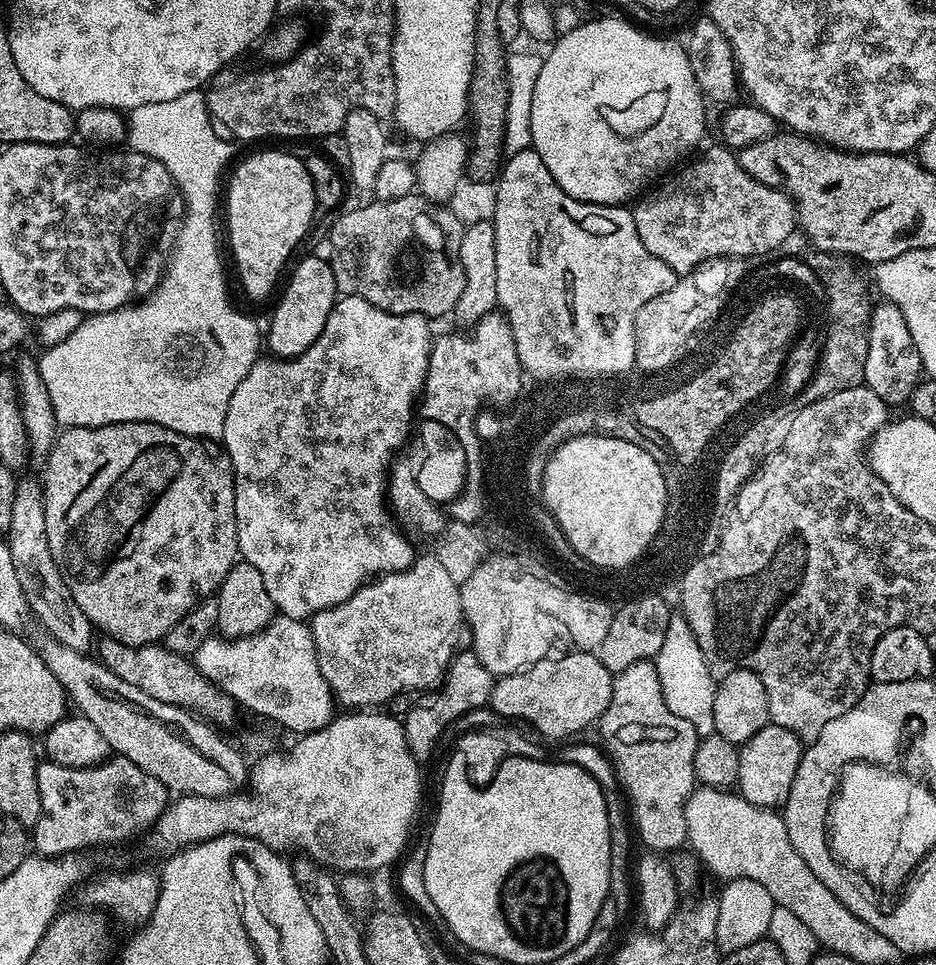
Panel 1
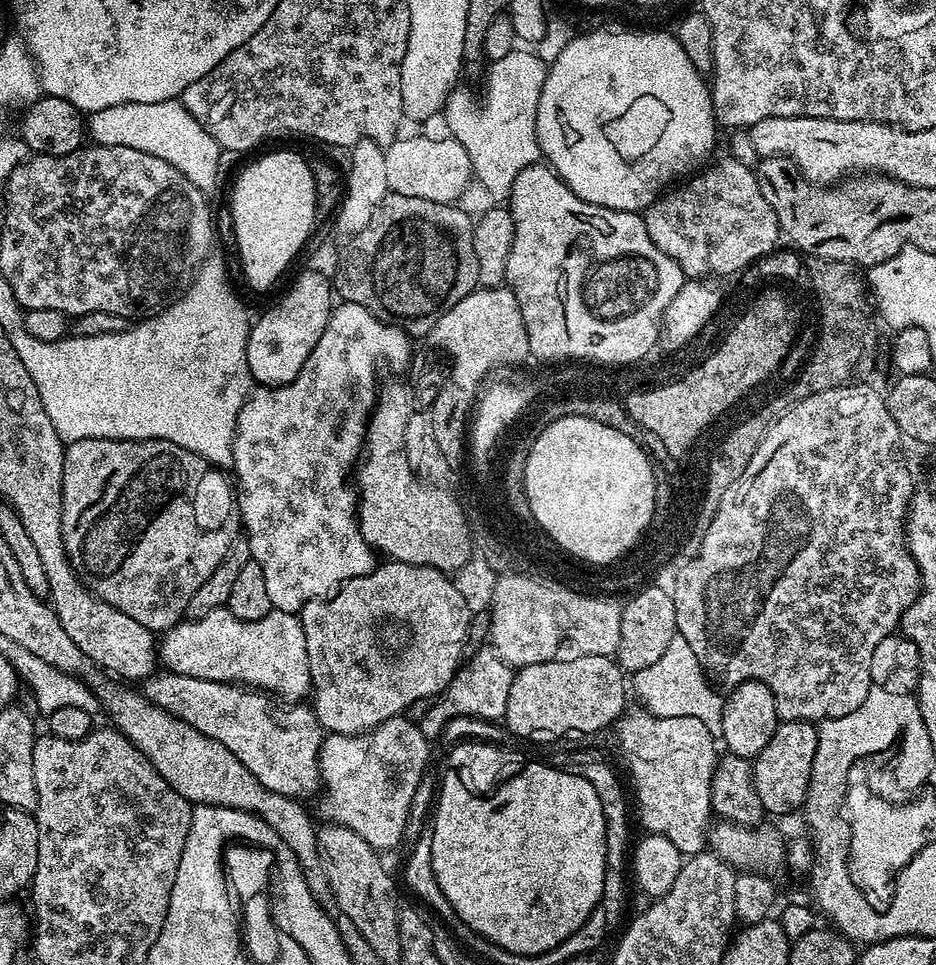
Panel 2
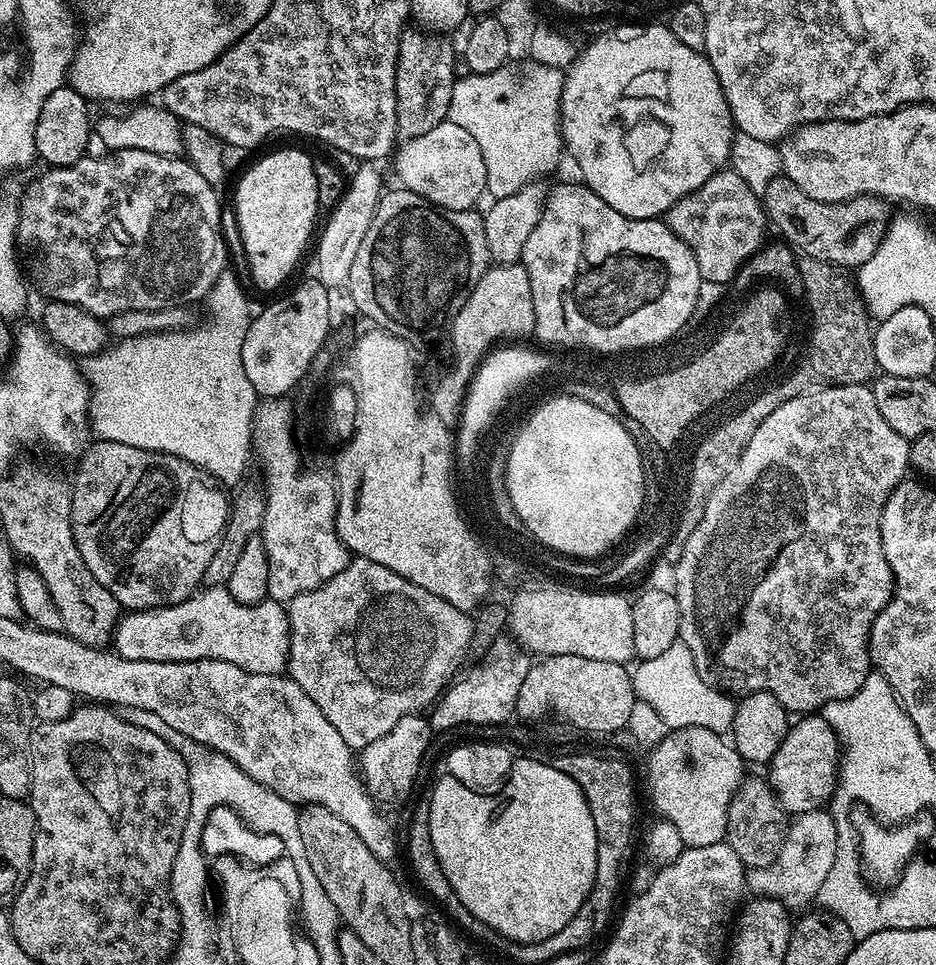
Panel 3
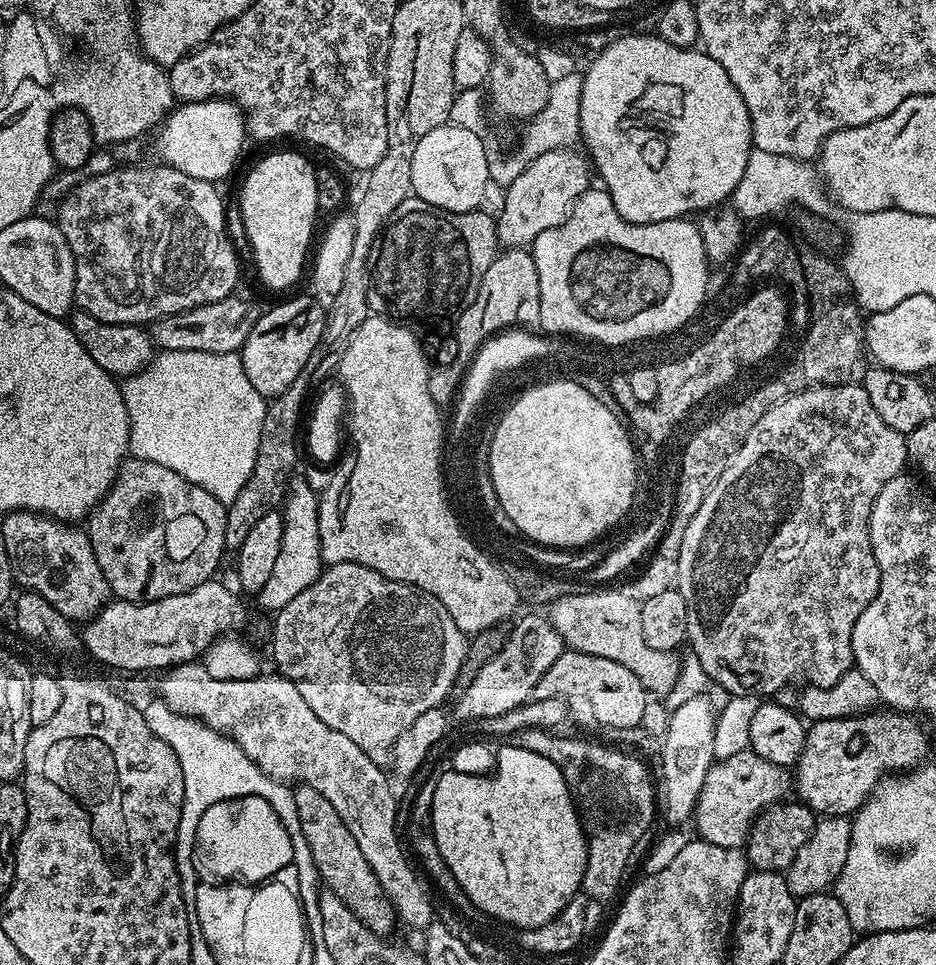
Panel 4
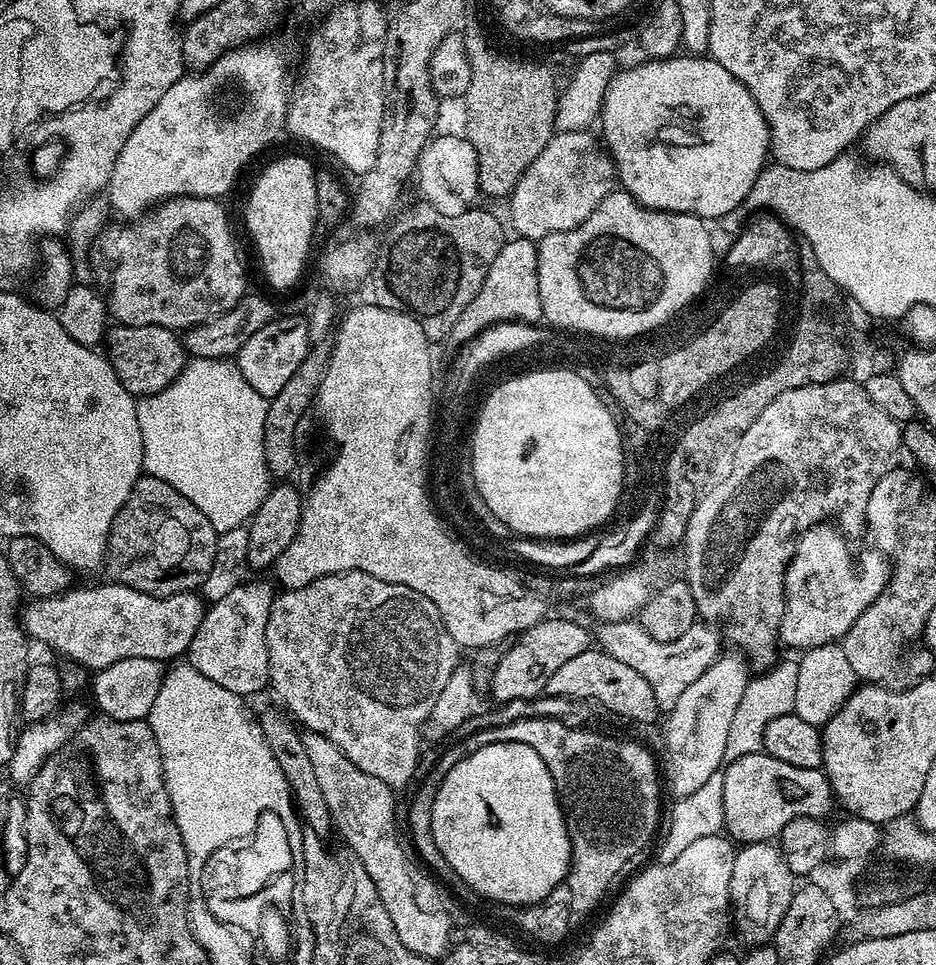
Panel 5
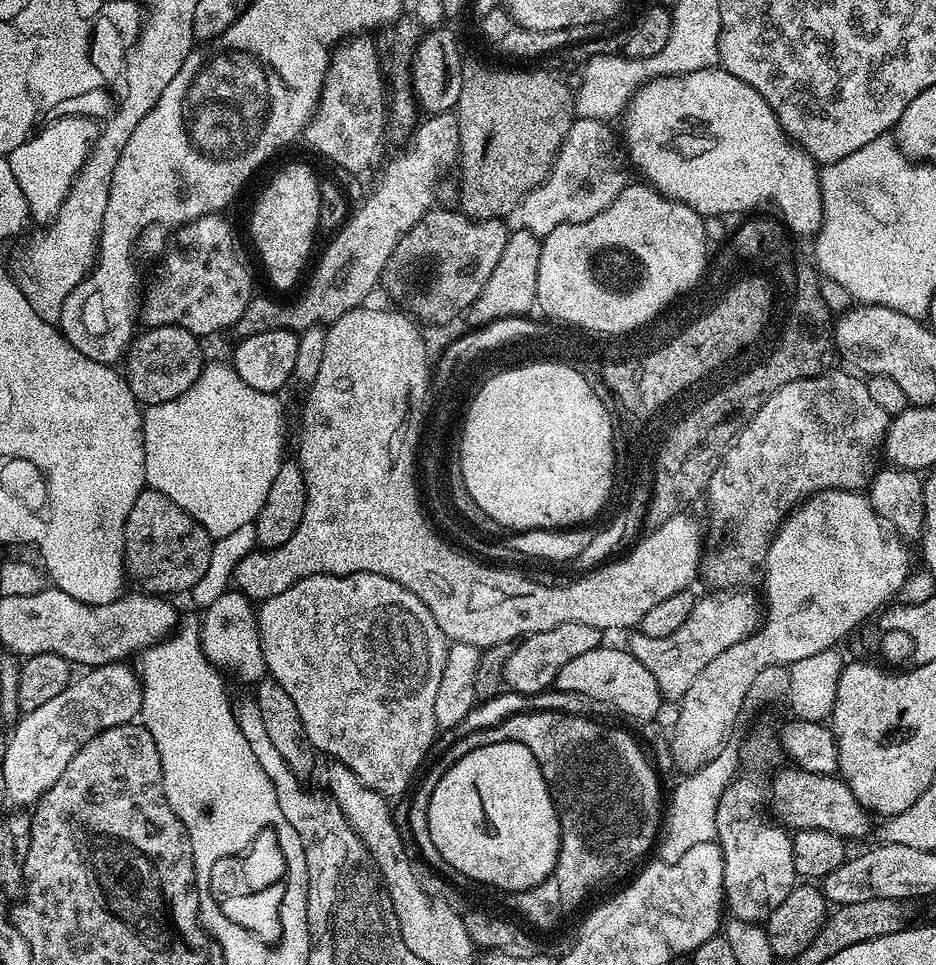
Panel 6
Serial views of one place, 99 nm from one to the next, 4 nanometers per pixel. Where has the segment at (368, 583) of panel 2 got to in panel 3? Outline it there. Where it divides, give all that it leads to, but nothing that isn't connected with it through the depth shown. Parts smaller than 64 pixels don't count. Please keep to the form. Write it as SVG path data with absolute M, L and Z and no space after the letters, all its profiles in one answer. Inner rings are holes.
M359 558L349 559L347 566L322 586L287 601L286 611L287 675L314 698L318 710L330 718L330 726L334 726L354 750L378 742L378 738L390 734L402 718L423 713L424 707L435 705L457 675L456 667L466 660L474 627L469 613L450 606L450 602L438 598L438 594L414 586L414 582L394 574L394 570L386 570L386 566L378 566L378 562Z

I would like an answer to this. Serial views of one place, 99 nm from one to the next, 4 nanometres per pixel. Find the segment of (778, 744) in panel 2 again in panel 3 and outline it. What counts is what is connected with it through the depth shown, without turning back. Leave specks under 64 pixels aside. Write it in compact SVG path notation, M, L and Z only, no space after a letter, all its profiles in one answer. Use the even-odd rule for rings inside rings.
M808 714L791 725L779 752L770 761L766 773L770 787L780 800L785 813L799 814L818 811L831 801L836 793L838 773L842 763L842 745L836 732L823 715Z

